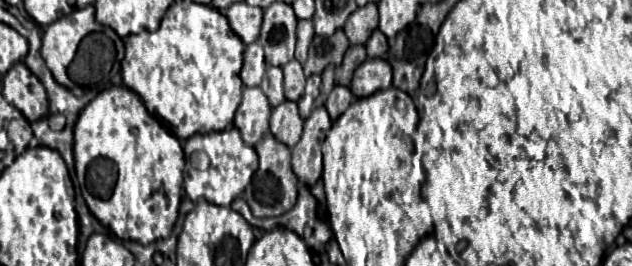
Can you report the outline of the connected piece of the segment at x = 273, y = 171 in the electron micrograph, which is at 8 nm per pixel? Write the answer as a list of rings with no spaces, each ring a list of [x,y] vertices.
[[[267,133],[257,145],[255,151],[259,155],[259,169],[253,175],[251,189],[247,189],[247,203],[255,217],[277,217],[289,211],[297,201],[297,177],[291,171],[291,151],[287,145],[277,141],[271,133]]]

